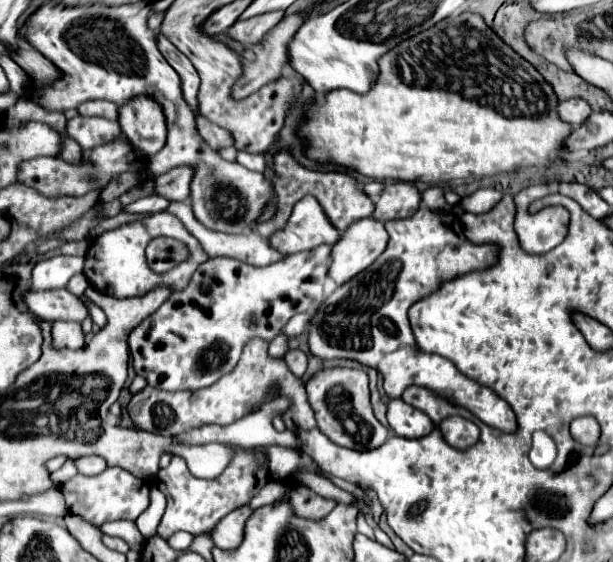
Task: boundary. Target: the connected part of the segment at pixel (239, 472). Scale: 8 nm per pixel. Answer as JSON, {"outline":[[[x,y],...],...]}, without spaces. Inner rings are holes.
{"outline":[[[234,447],[234,451],[236,453],[234,453],[230,465],[216,479],[194,477],[188,471],[186,461],[182,461],[182,457],[172,457],[170,465],[158,473],[158,489],[168,499],[166,513],[162,515],[162,521],[156,531],[162,539],[170,539],[176,531],[188,531],[192,535],[208,533],[210,529],[214,529],[214,525],[224,515],[246,505],[270,481],[270,473],[268,473],[266,465],[260,465],[254,455],[254,453],[262,453],[268,457],[268,451],[264,447],[254,447],[254,449]]]}

